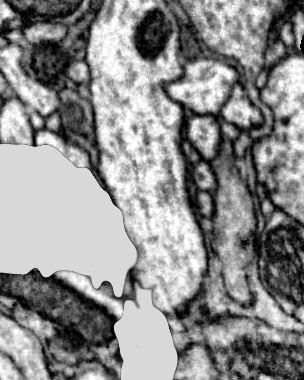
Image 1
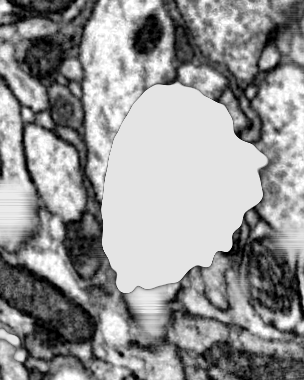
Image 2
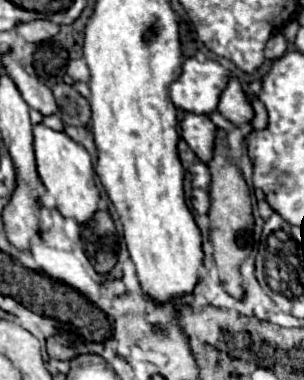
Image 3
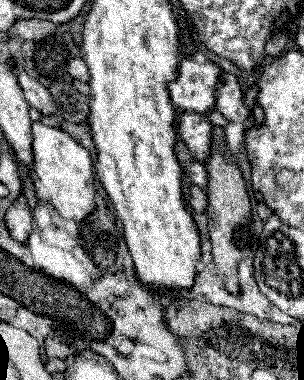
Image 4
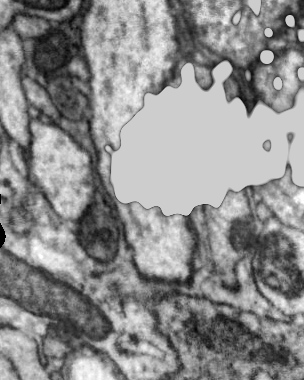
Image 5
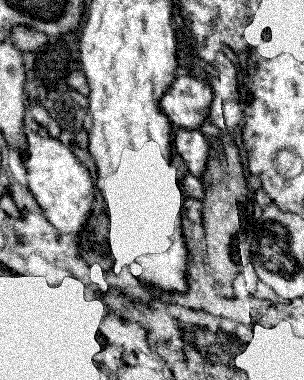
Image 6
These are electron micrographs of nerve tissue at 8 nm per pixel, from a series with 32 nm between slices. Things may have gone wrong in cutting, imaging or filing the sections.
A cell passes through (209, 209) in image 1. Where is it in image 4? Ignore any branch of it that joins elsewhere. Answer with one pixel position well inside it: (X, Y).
(197, 197)

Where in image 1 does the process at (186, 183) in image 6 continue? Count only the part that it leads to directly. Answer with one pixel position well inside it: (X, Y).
(203, 176)

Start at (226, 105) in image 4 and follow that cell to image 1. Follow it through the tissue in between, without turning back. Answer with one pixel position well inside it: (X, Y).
(239, 110)

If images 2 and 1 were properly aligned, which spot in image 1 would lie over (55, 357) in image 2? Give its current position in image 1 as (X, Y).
(78, 359)

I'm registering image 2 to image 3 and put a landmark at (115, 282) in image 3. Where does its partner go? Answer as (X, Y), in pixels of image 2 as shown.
(97, 282)

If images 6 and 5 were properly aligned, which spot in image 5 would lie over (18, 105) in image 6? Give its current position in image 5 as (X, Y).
(17, 90)

